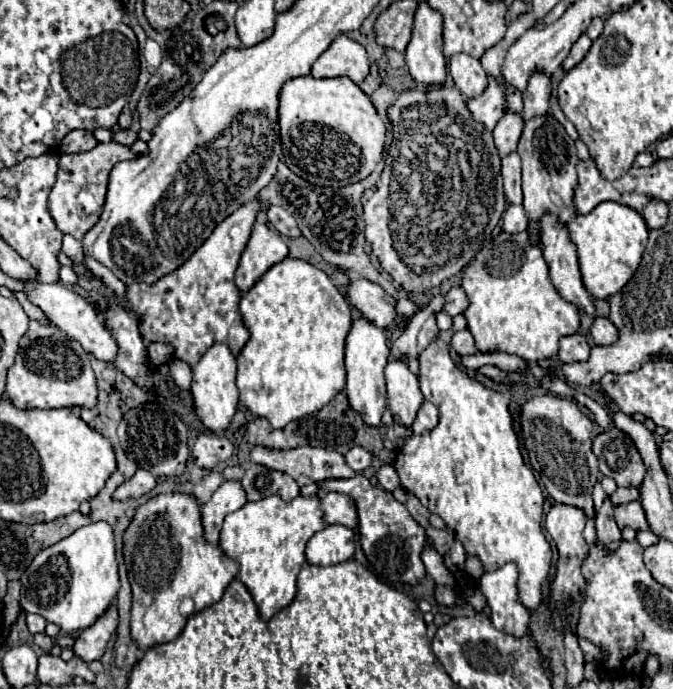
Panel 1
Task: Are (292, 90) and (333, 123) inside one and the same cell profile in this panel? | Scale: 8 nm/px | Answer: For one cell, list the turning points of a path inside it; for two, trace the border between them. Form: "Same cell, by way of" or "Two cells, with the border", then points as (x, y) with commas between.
Same cell, by way of (321, 112)

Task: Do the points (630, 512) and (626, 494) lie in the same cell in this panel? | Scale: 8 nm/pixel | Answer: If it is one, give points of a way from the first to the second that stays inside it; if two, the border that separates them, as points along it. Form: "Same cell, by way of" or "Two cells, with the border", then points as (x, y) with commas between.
Two cells, with the border (614, 506), (622, 505), (623, 503), (628, 503), (629, 501), (640, 500)

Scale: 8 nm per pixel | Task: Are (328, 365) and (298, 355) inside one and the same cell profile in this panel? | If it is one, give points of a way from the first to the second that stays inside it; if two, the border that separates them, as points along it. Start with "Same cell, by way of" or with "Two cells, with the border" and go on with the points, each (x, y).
Same cell, by way of (313, 358)

